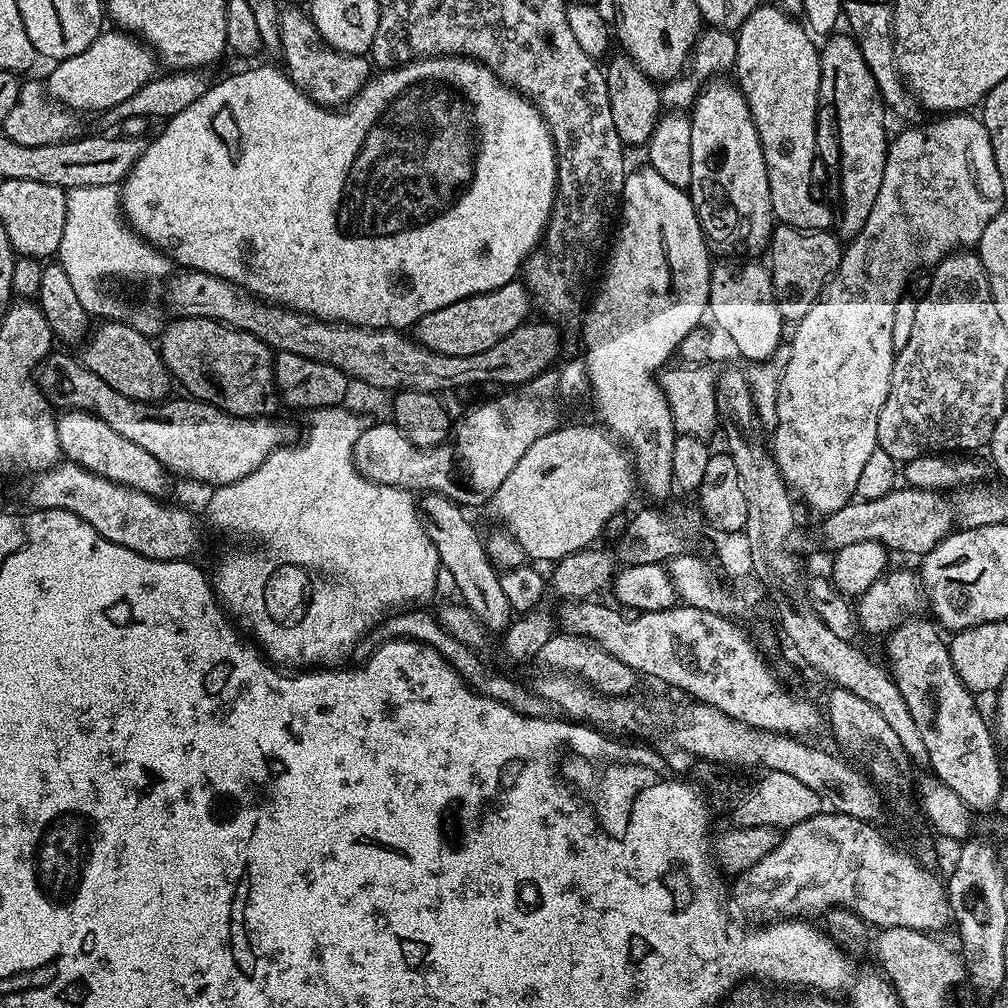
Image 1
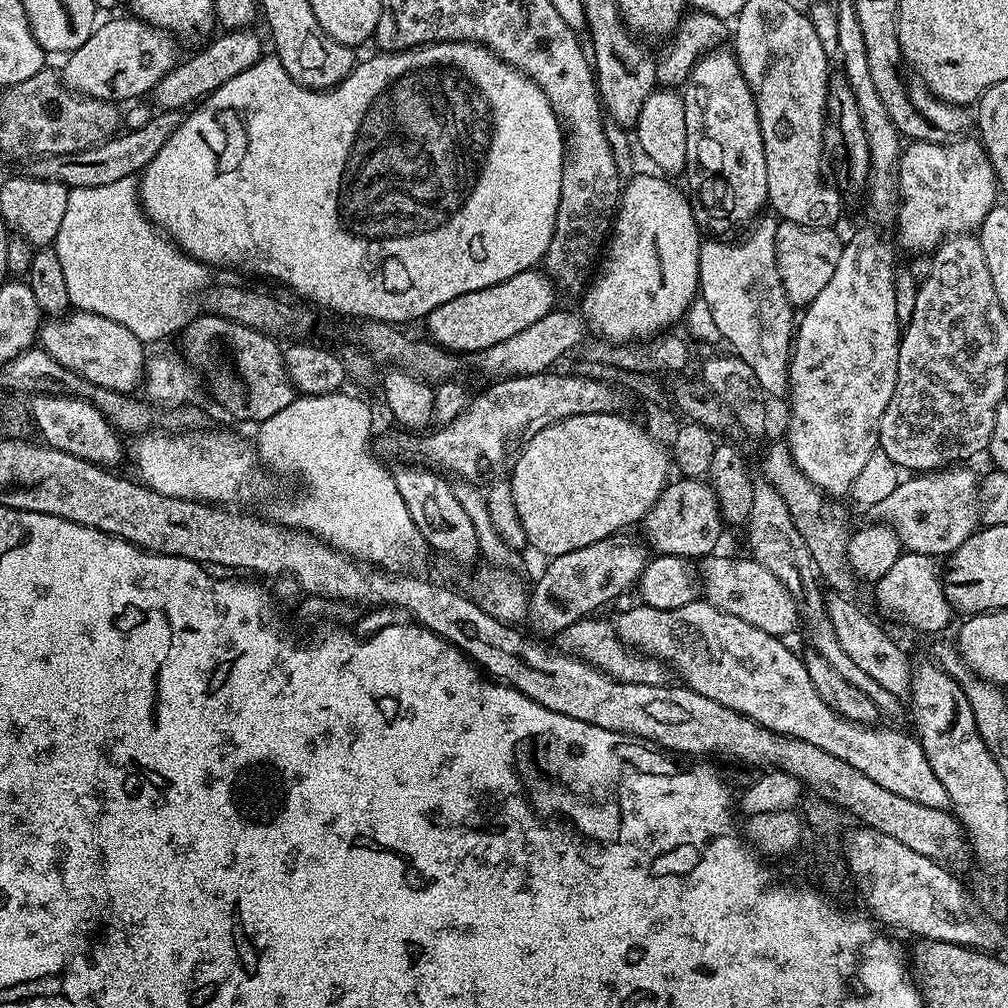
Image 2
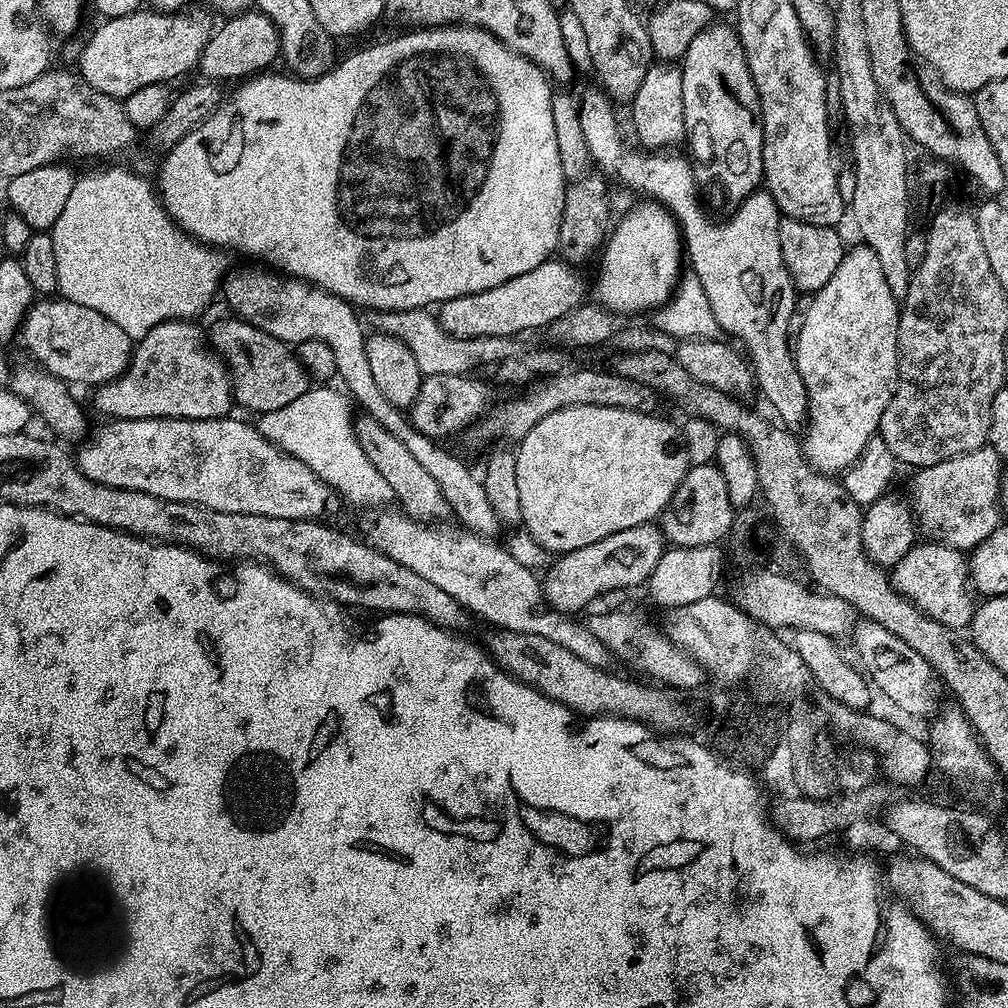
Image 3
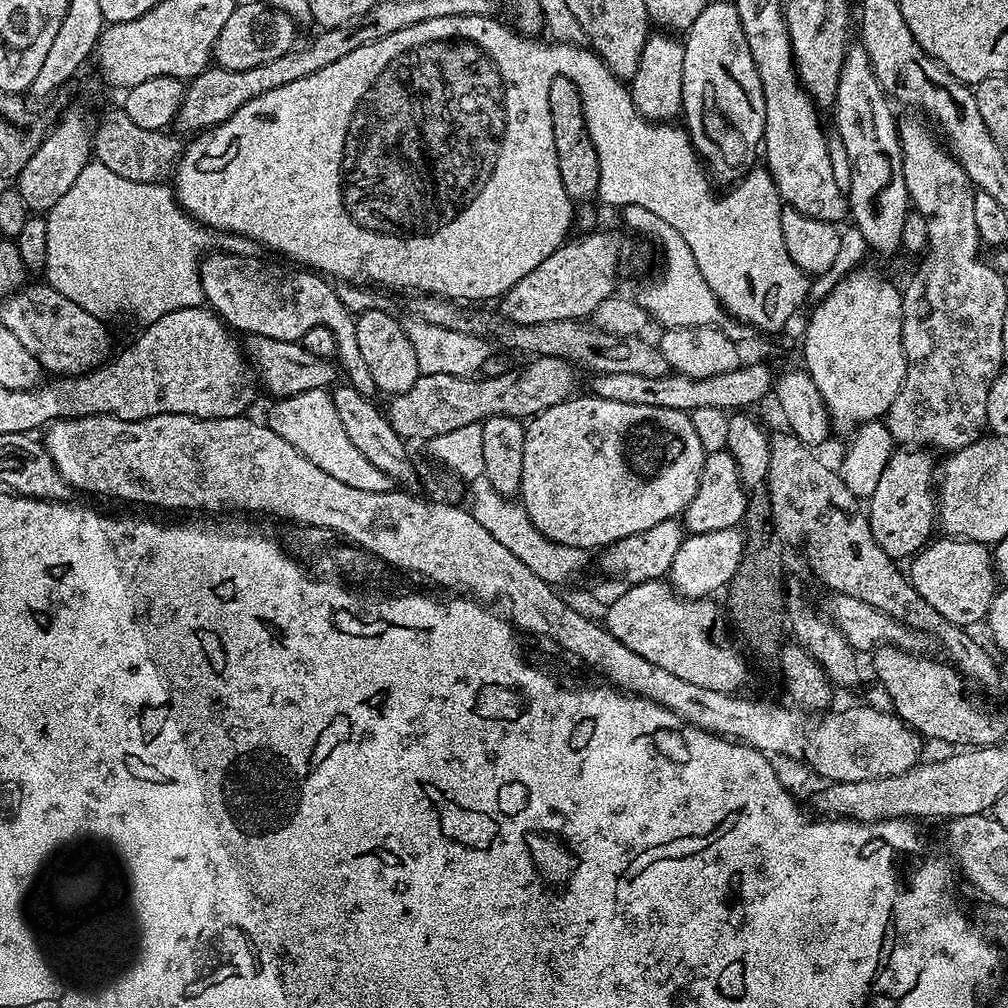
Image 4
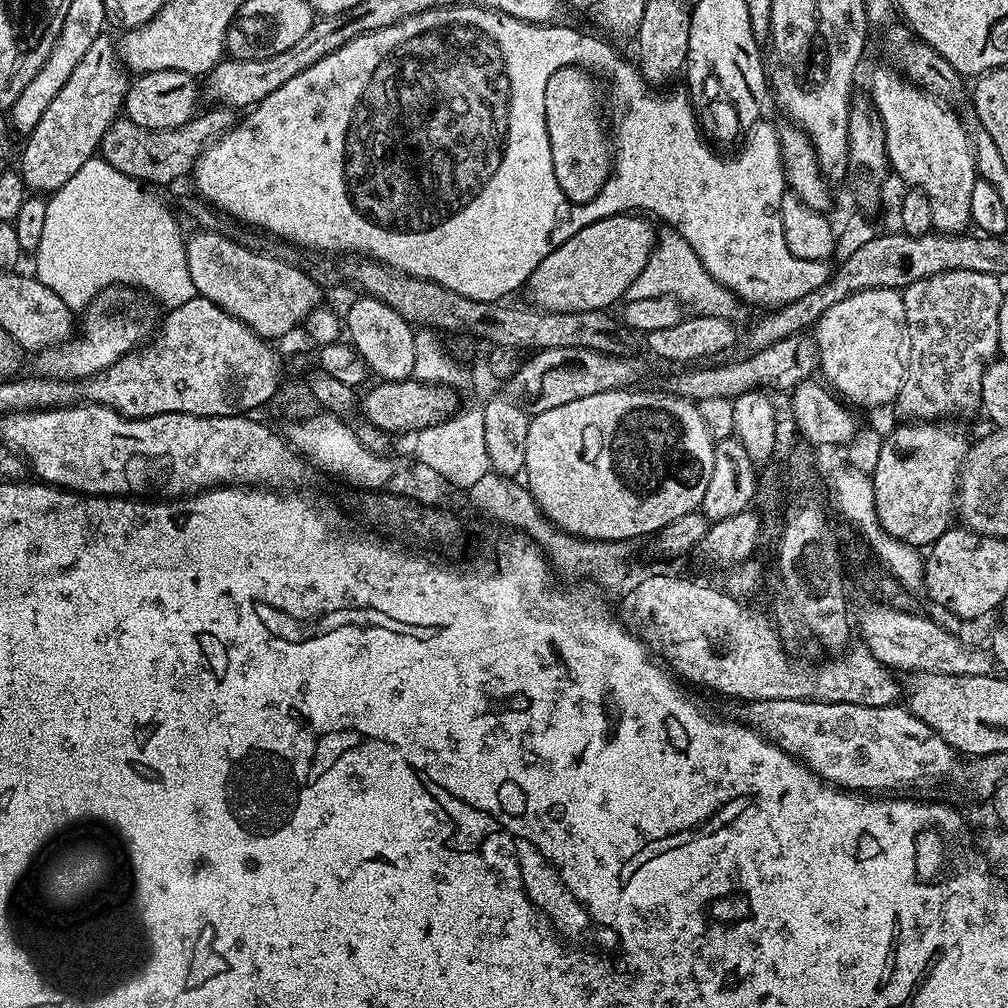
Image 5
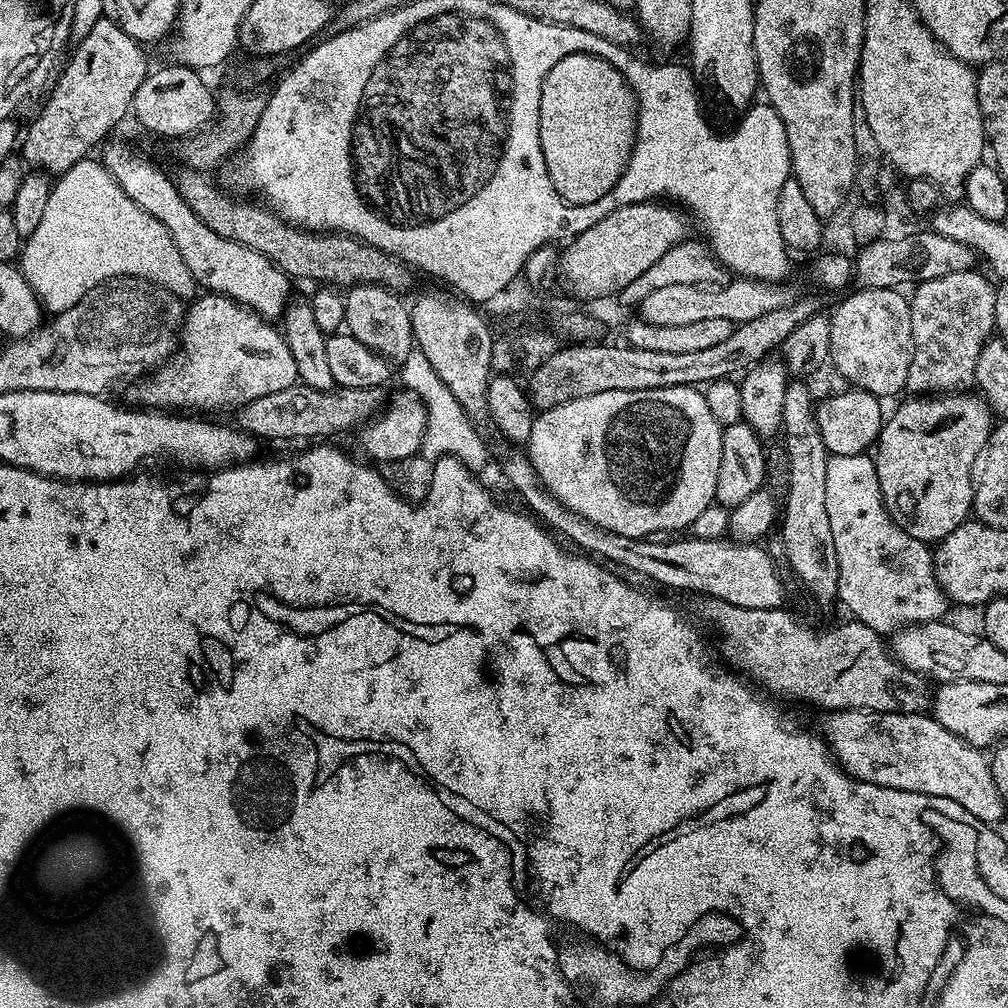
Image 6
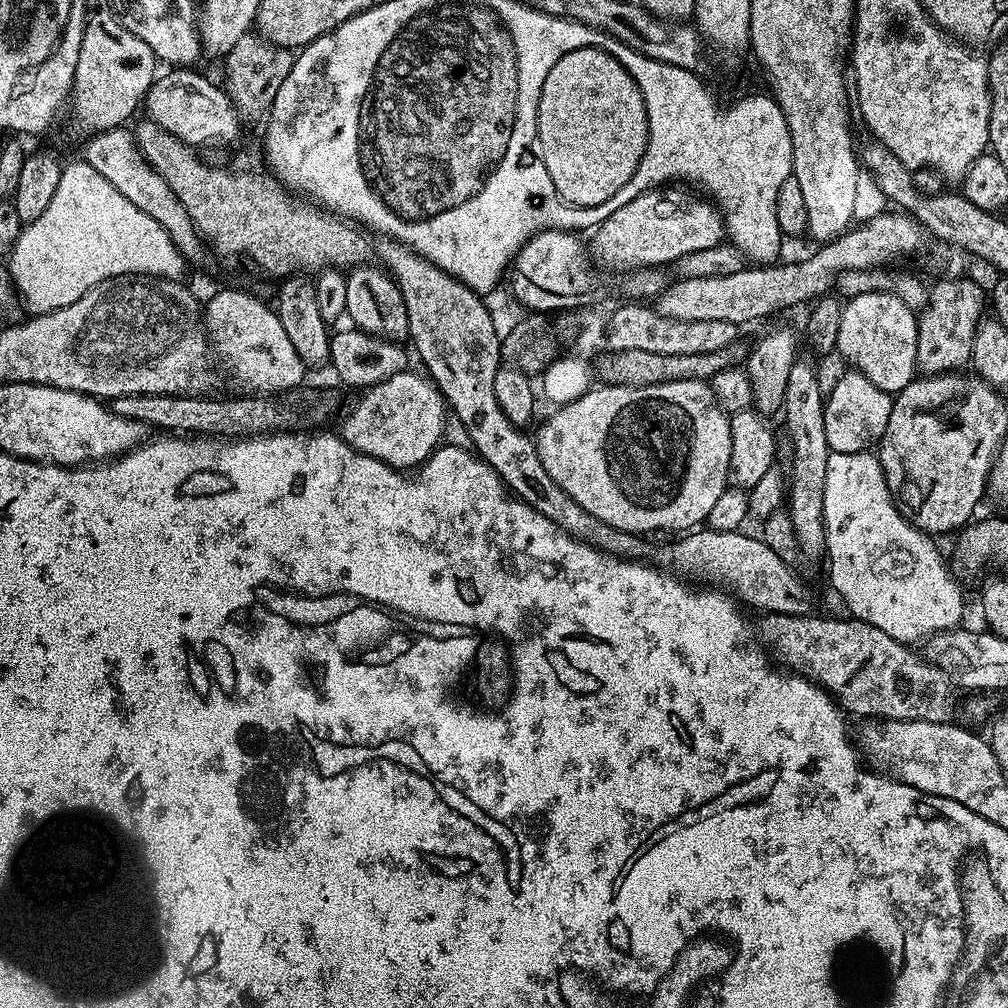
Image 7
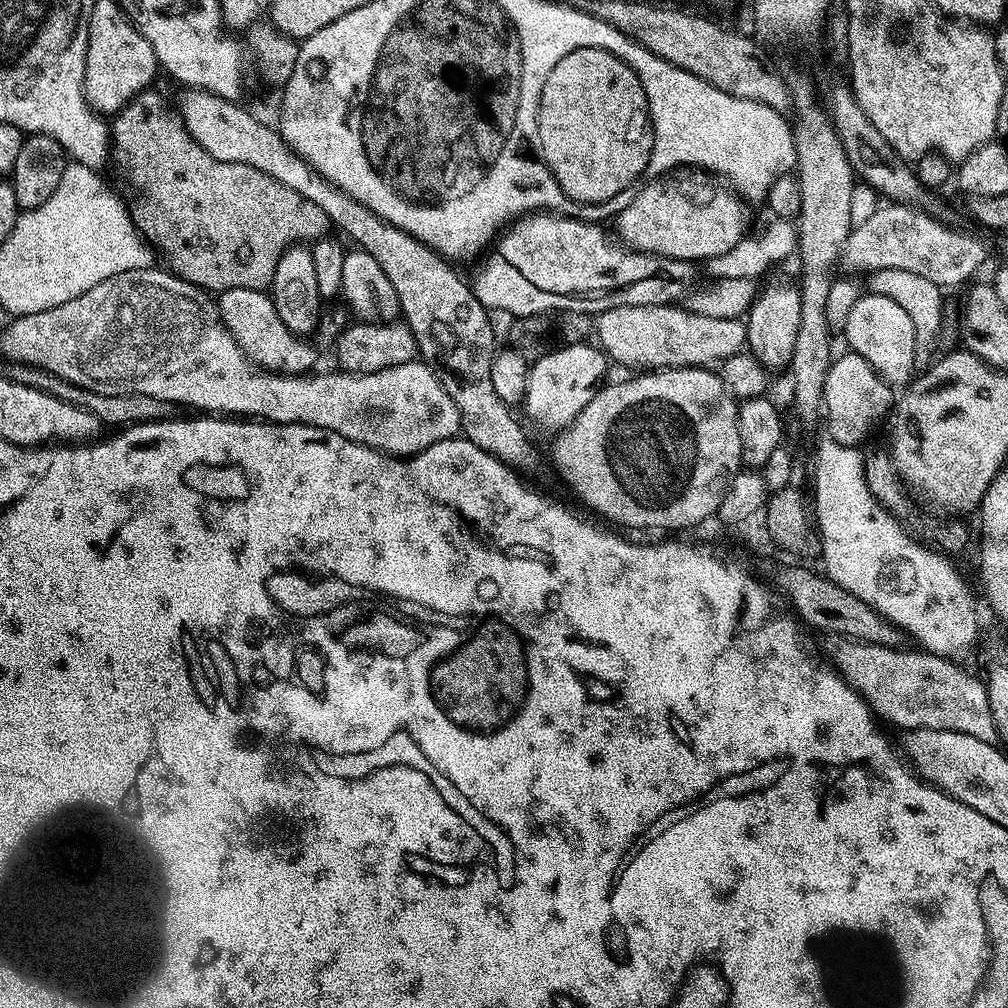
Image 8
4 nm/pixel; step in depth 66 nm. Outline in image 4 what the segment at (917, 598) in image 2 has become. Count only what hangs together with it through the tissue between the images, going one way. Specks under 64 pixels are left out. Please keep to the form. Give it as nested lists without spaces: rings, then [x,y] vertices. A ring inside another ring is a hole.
[[[955,538],[933,539],[911,557],[912,569],[906,575],[911,580],[914,590],[946,618],[960,628],[971,629],[985,619],[998,591],[998,577],[994,567],[994,556],[989,545],[979,544],[973,540]]]

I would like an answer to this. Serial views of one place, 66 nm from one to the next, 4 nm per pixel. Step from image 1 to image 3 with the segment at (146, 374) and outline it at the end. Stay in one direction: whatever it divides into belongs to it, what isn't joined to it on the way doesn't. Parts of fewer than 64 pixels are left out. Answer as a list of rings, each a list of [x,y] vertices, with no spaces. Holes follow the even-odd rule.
[[[40,298],[24,315],[22,337],[33,361],[51,376],[57,376],[69,386],[75,384],[108,384],[119,378],[132,360],[134,341],[90,306],[78,306],[63,298]]]

